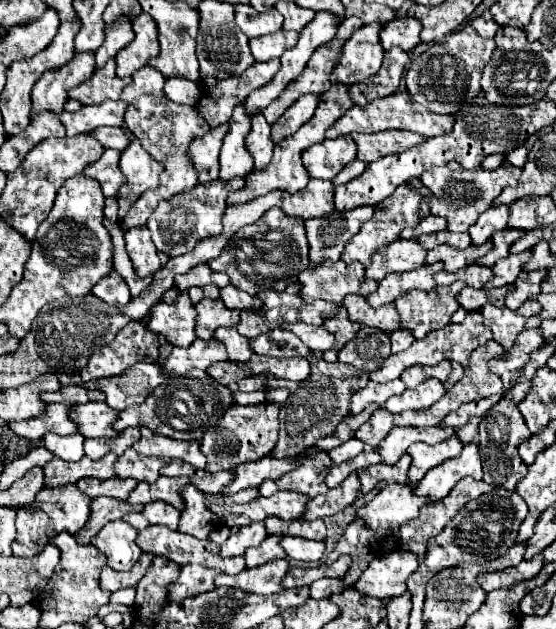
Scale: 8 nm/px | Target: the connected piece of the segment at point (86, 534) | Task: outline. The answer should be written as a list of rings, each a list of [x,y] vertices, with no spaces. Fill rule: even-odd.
[[[96,497],[90,503],[90,517],[86,521],[86,525],[74,535],[76,541],[80,545],[88,545],[90,539],[110,521],[118,521],[122,519],[126,513],[136,511],[134,505],[130,505],[128,501],[116,501],[110,497]]]

